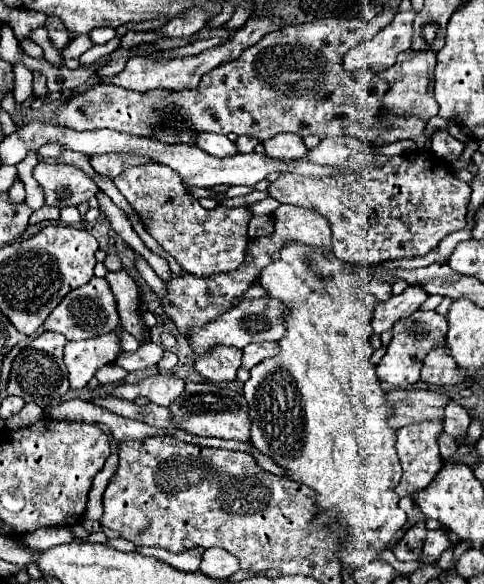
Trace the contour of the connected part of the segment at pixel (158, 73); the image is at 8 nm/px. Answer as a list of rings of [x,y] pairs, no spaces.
[[[249,18],[247,20],[247,26],[239,28],[233,32],[233,38],[221,46],[215,46],[215,48],[209,48],[197,56],[185,56],[185,58],[171,58],[171,60],[149,60],[149,58],[129,58],[123,72],[119,72],[117,76],[113,78],[99,78],[101,82],[105,84],[115,84],[115,86],[121,86],[121,88],[127,88],[127,90],[137,90],[137,92],[149,92],[149,90],[155,90],[155,88],[165,88],[165,90],[183,90],[183,88],[197,88],[199,80],[203,74],[211,72],[213,68],[225,64],[225,62],[231,62],[235,58],[241,56],[241,52],[249,46],[253,46],[257,40],[261,40],[261,36],[273,32],[273,30],[279,30],[281,24],[279,20],[269,20],[269,18]]]

